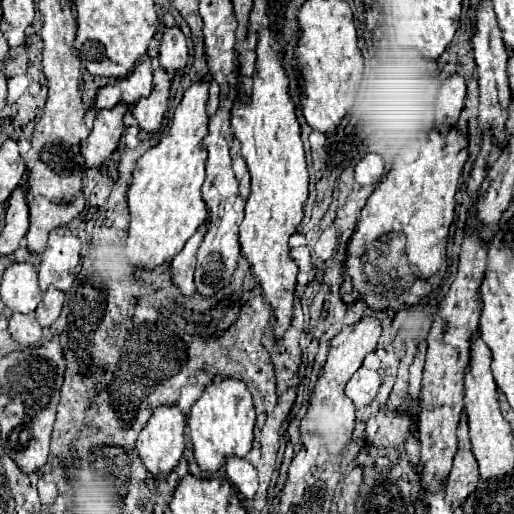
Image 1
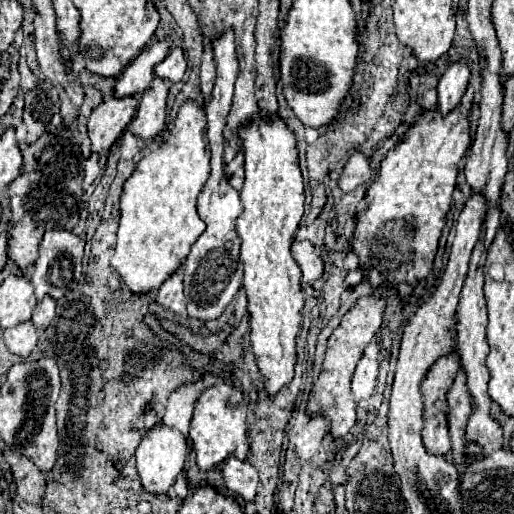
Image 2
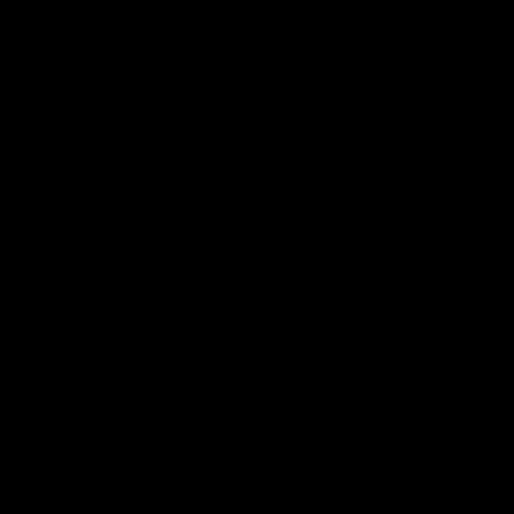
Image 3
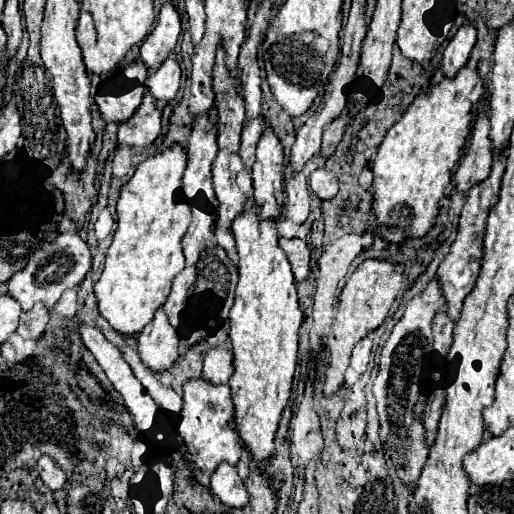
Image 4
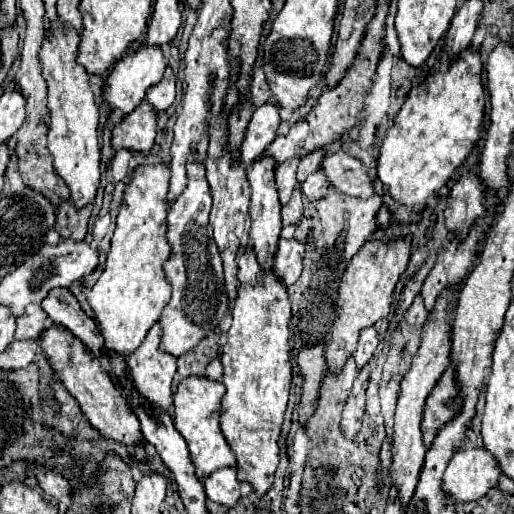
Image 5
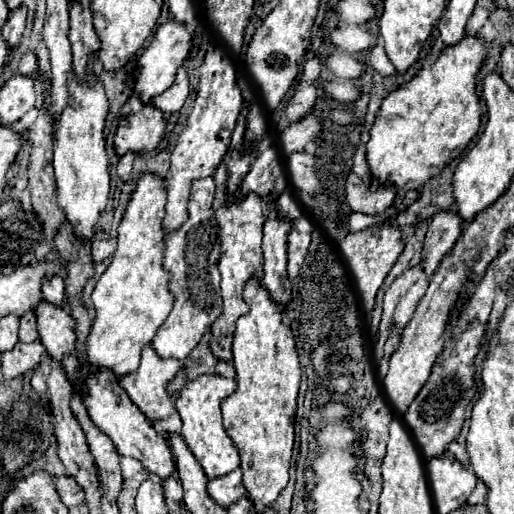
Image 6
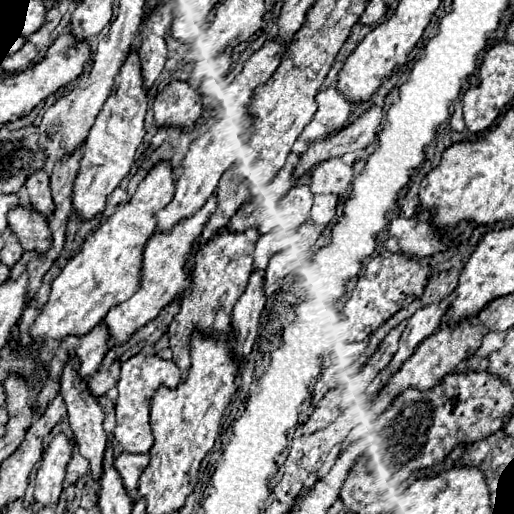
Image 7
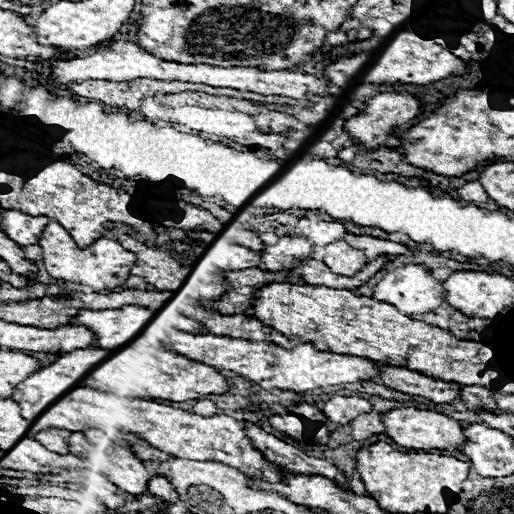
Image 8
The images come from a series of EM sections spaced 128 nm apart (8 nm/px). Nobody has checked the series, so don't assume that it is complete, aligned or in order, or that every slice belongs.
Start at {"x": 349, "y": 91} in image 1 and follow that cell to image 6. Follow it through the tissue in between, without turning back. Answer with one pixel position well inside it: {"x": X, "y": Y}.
{"x": 278, "y": 44}

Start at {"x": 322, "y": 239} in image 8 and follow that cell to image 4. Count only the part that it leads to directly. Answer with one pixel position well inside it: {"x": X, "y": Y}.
{"x": 326, "y": 186}

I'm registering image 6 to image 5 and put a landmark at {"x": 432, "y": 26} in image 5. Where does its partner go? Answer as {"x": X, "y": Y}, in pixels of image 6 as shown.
{"x": 421, "y": 31}

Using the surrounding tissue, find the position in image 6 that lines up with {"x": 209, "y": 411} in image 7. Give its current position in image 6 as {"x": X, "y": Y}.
{"x": 275, "y": 408}

